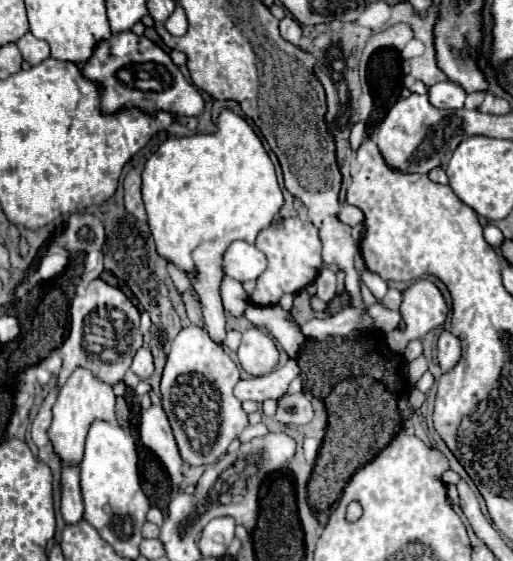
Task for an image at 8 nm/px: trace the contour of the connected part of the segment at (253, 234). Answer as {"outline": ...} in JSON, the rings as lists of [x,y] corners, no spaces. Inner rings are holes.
{"outline":[[[222,111],[218,119],[218,129],[212,135],[192,135],[192,137],[172,137],[166,139],[156,153],[150,155],[142,173],[142,197],[148,213],[148,225],[156,241],[158,255],[174,263],[182,273],[194,273],[192,287],[200,299],[206,329],[214,341],[226,337],[224,321],[226,313],[222,307],[220,285],[224,273],[222,257],[232,241],[242,239],[254,243],[258,233],[274,223],[284,197],[276,181],[274,165],[254,129],[236,113]]]}

